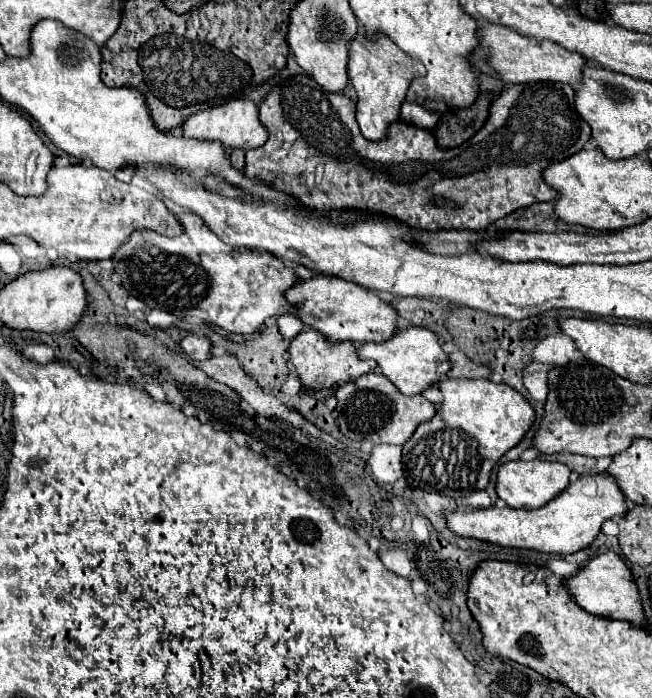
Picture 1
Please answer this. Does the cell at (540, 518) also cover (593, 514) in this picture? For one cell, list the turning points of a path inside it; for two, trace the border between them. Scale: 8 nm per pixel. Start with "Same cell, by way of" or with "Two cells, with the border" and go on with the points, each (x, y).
Same cell, by way of (564, 514), (593, 513)

